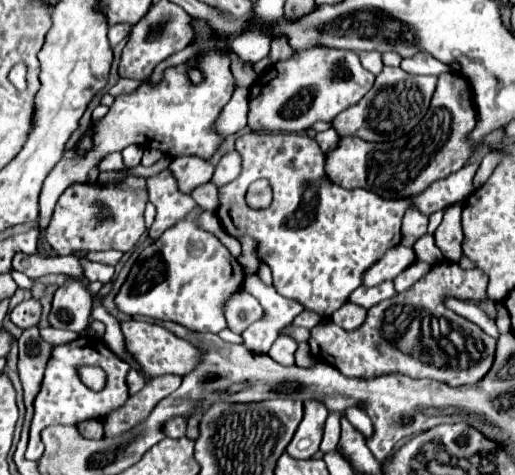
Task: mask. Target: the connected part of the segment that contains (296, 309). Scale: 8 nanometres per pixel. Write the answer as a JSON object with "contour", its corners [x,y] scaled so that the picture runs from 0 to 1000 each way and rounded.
{"contour":[[[493,575],[474,592],[474,608],[493,621],[505,642],[513,646],[513,667],[485,684],[470,705],[474,705],[474,726],[485,739],[501,743],[520,743],[528,718],[540,709],[544,693],[555,688],[571,663],[579,663],[586,651],[575,634],[563,634],[548,621],[540,621],[528,604],[513,600],[505,583]]]}

